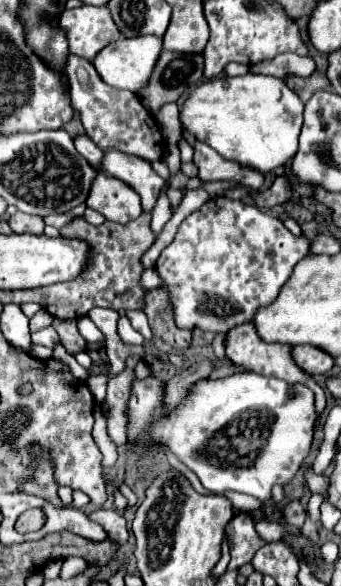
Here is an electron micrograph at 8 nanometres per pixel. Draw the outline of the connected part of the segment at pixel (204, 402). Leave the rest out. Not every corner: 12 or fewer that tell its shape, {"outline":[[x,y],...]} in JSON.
{"outline":[[256,373],[132,381],[128,443],[208,491],[272,499],[308,457],[312,389]]}

